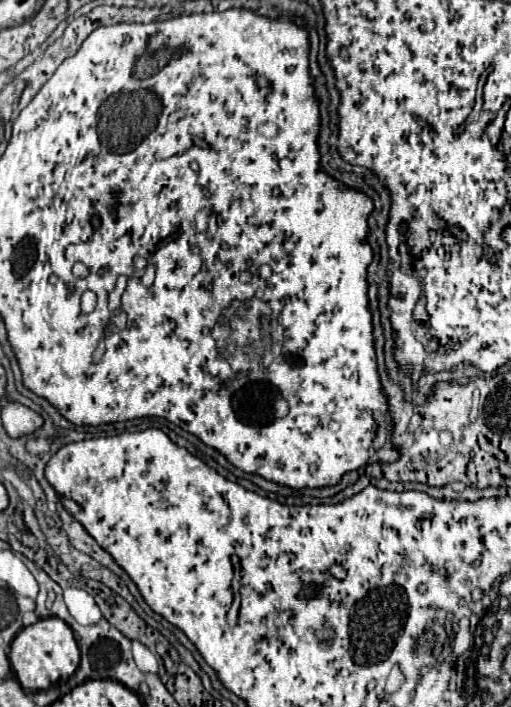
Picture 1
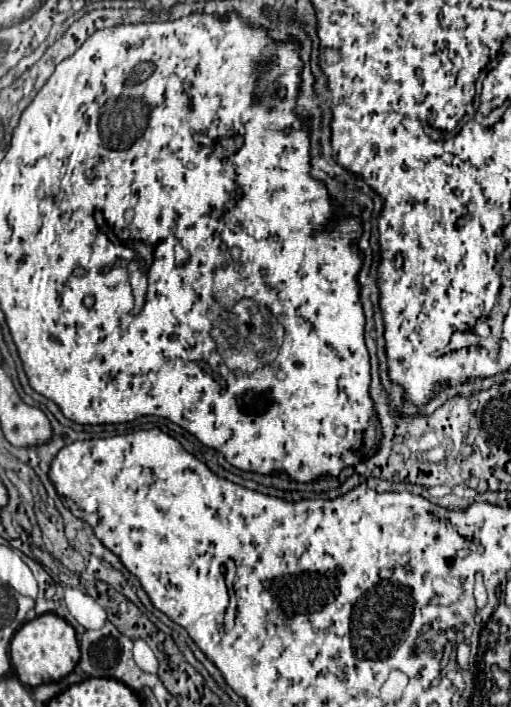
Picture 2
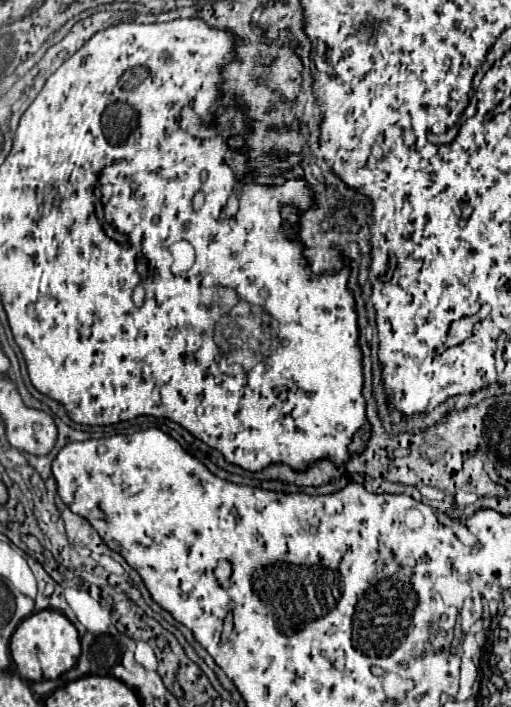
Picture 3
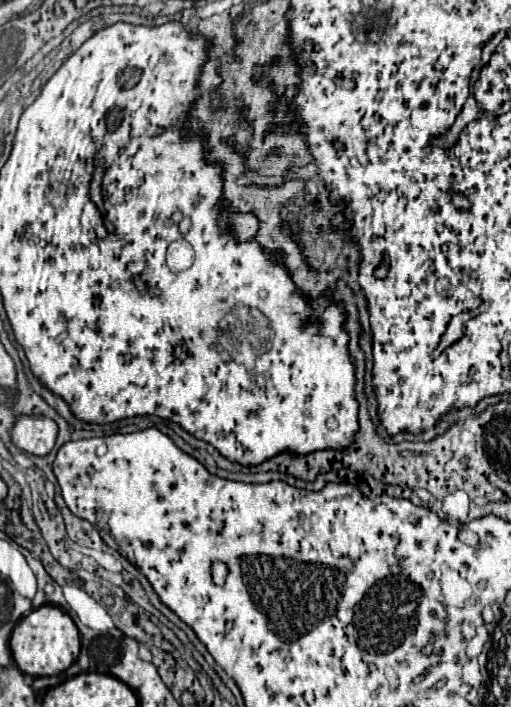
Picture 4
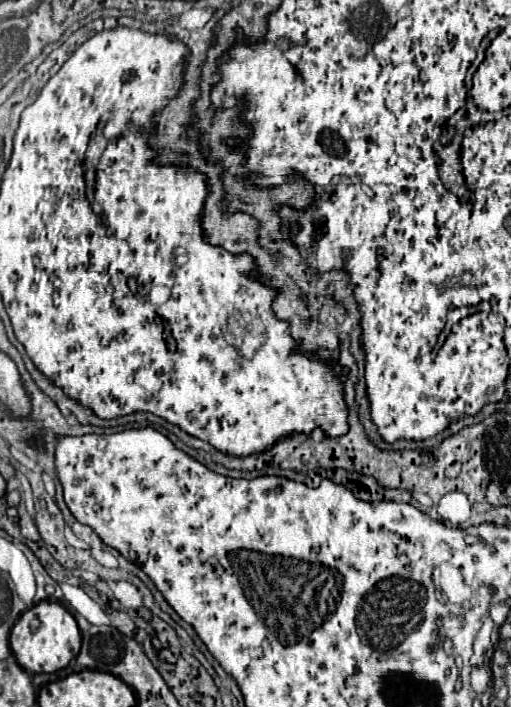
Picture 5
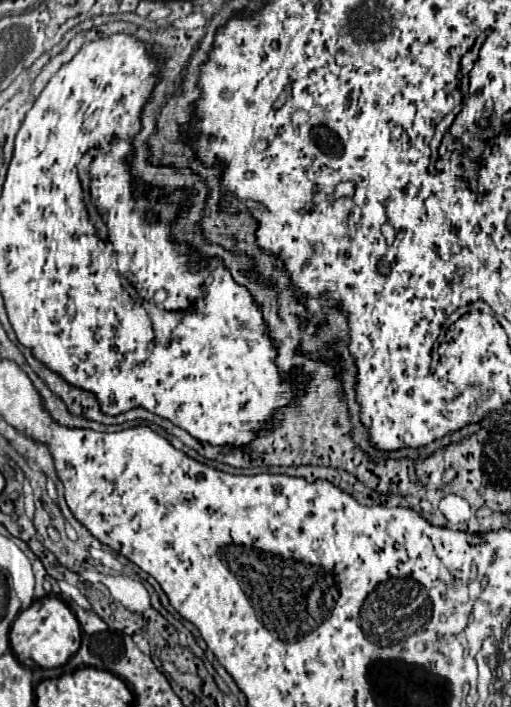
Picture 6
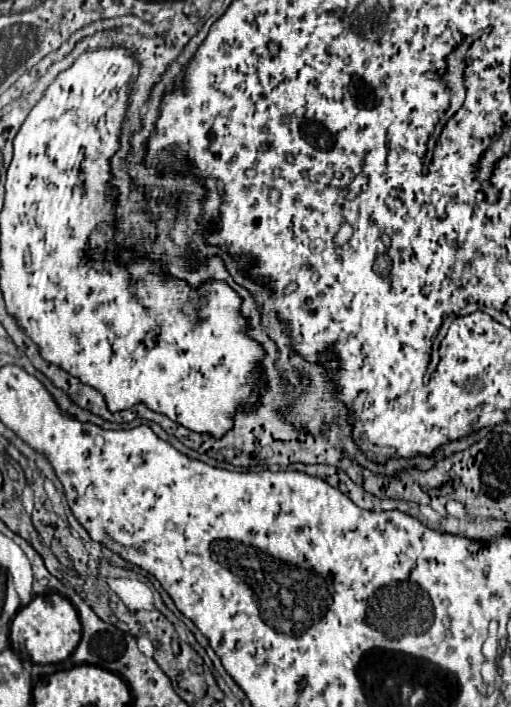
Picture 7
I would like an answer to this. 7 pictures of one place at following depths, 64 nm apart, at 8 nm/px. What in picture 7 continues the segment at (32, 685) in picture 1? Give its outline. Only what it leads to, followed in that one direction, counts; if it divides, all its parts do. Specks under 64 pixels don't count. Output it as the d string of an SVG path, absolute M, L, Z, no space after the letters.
M44 592L34 596L34 600L14 616L10 626L10 644L18 652L24 646L26 656L36 664L54 664L72 654L80 642L80 632L80 618L72 602L58 592Z

